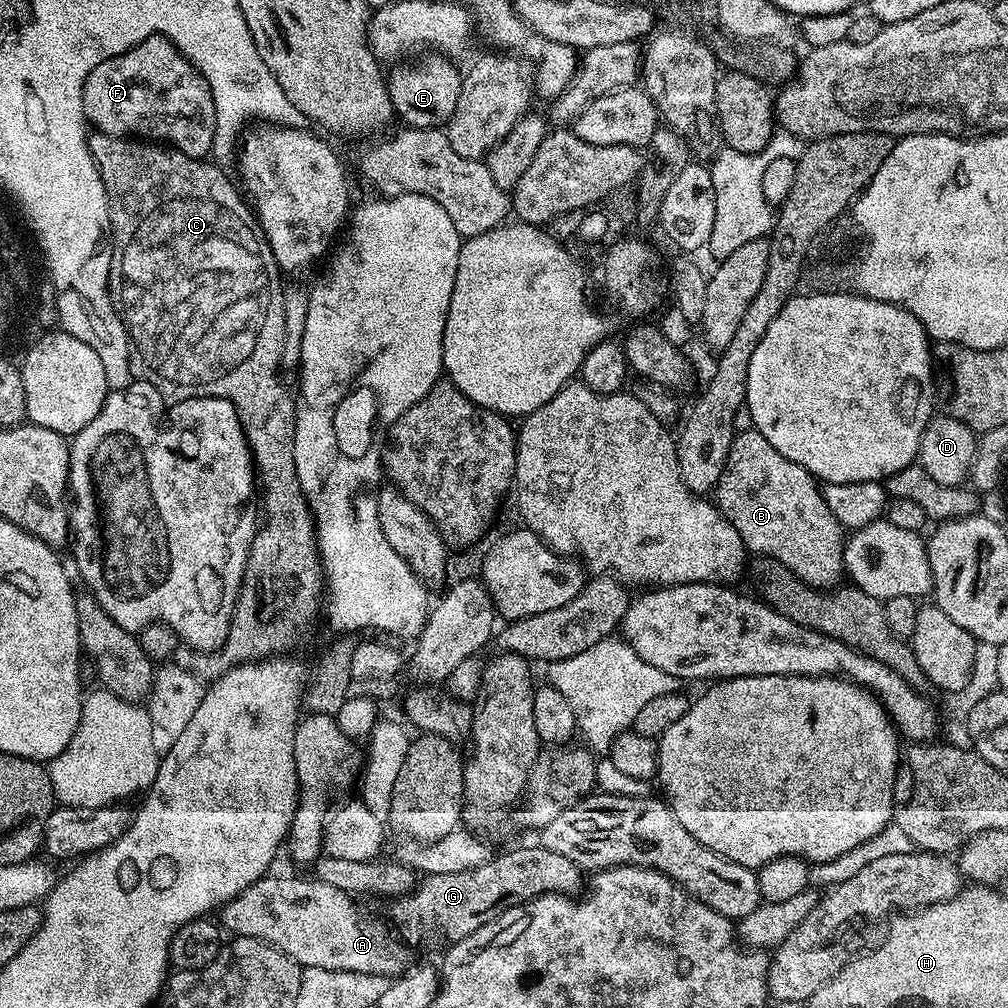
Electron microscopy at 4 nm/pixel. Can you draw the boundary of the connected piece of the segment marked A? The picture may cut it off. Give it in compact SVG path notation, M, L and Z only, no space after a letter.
M265 874L258 882L254 882L242 894L228 901L219 909L219 923L232 931L233 937L245 936L260 940L280 948L301 969L321 968L331 972L362 972L371 976L387 976L395 978L409 967L409 949L390 931L389 925L375 920L368 912L363 912L351 892L344 892L327 882L313 878L303 880L300 876L272 876Z

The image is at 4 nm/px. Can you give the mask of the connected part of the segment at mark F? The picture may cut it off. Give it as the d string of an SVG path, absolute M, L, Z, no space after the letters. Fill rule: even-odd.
M165 36L146 38L138 46L102 62L102 66L94 66L82 90L82 106L85 121L102 134L159 142L195 160L207 157L212 152L216 133L216 107L210 86L200 71Z

